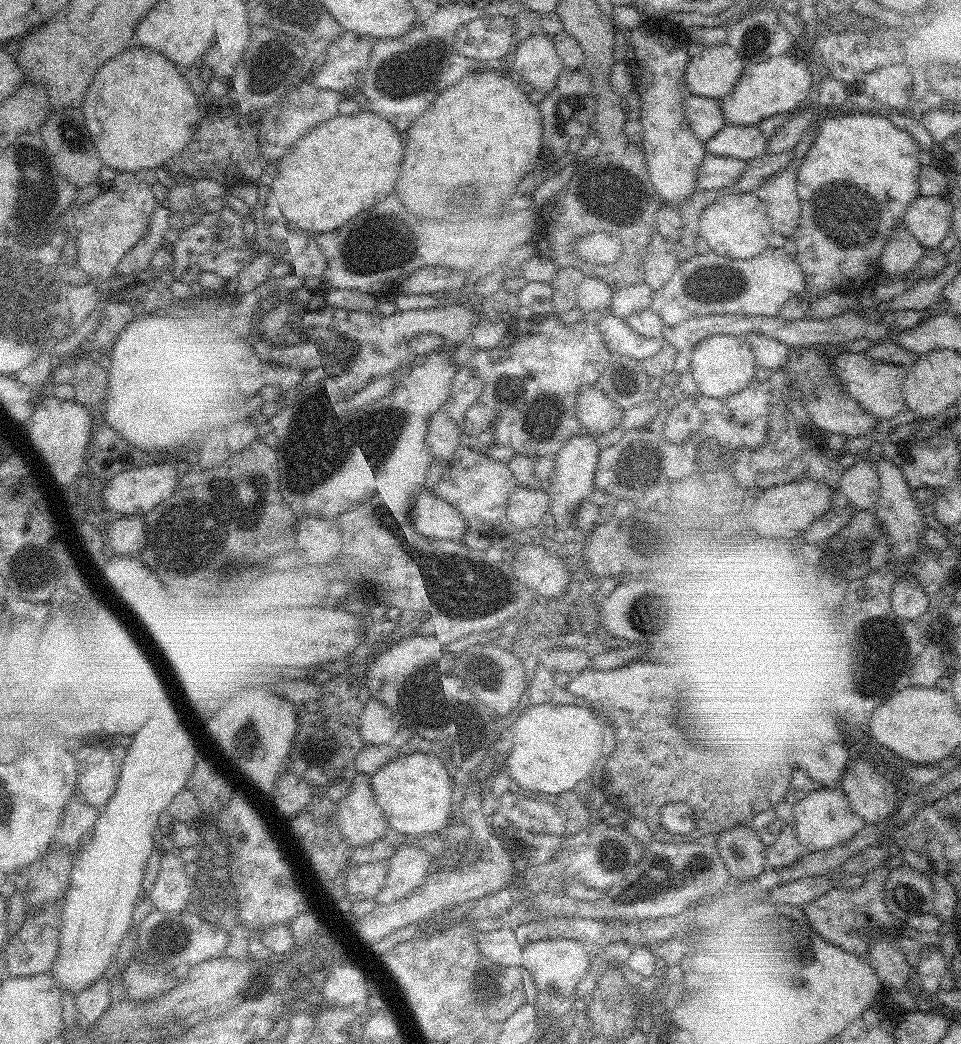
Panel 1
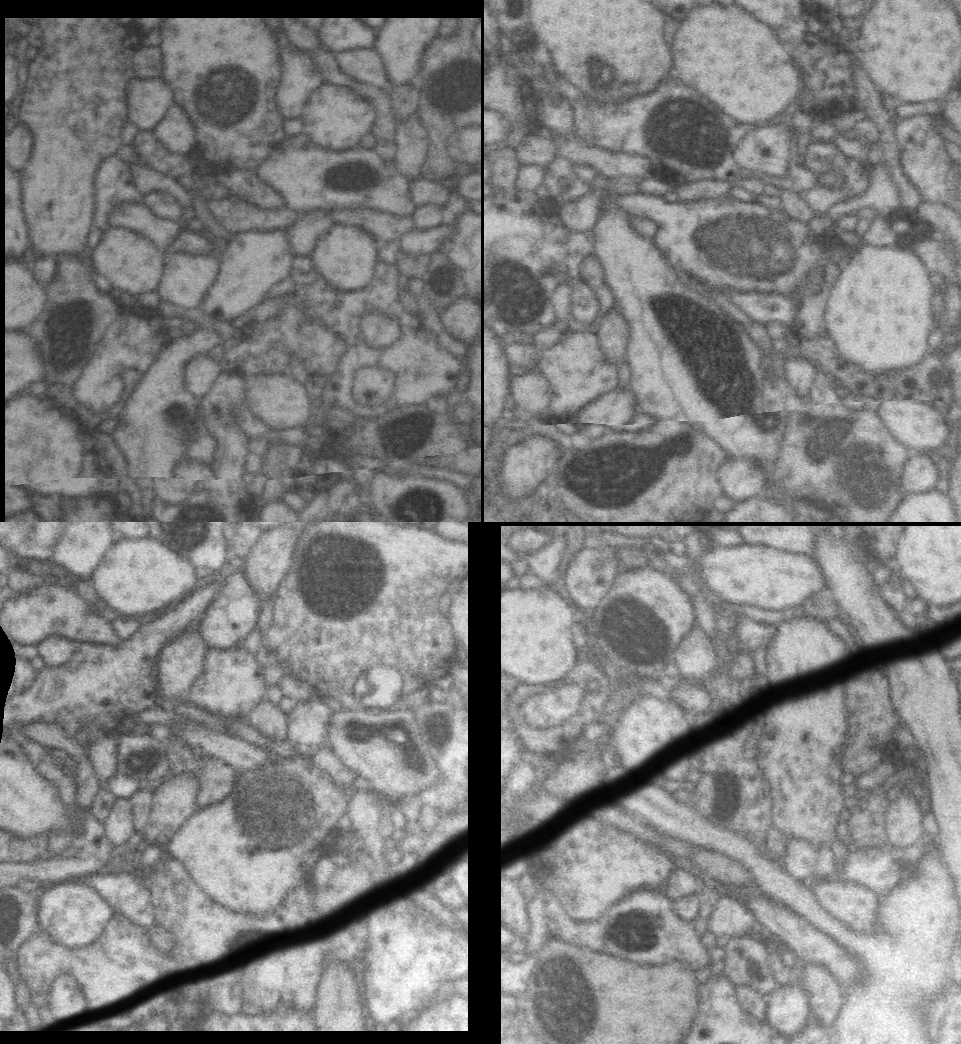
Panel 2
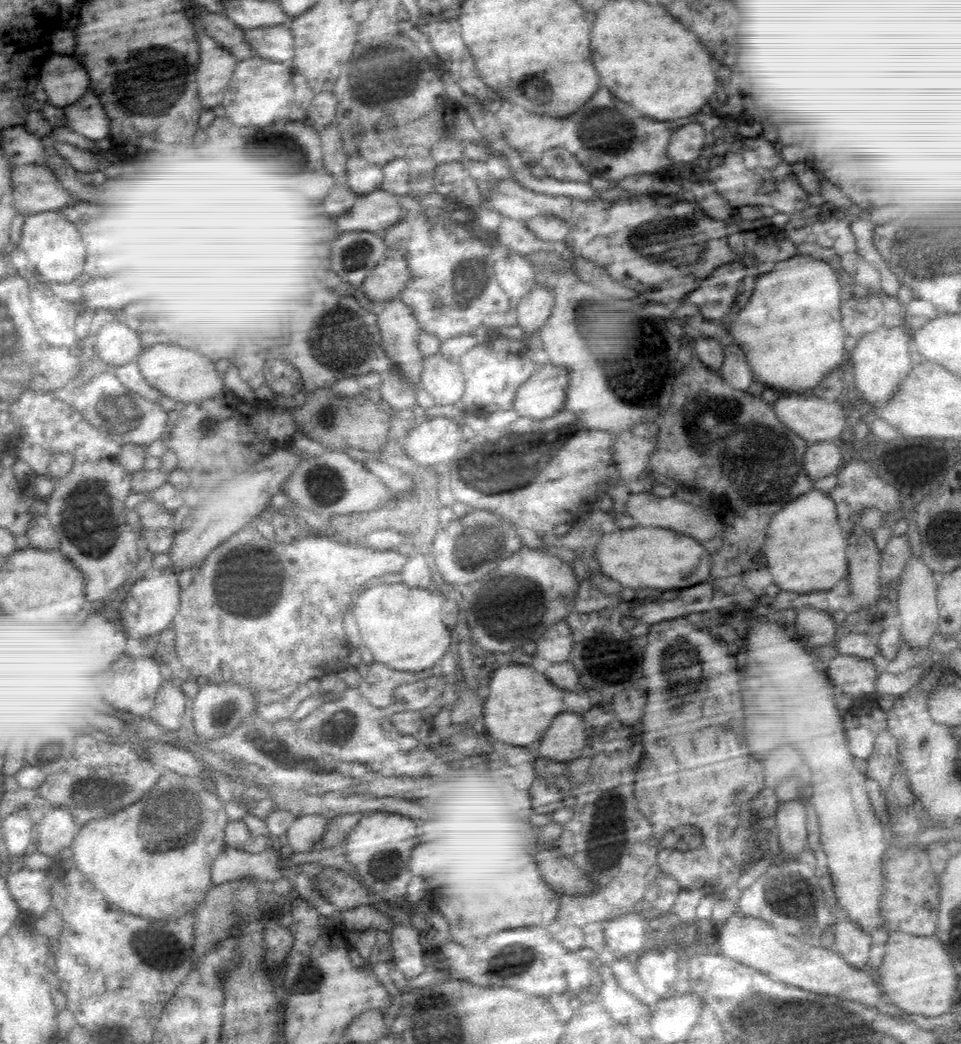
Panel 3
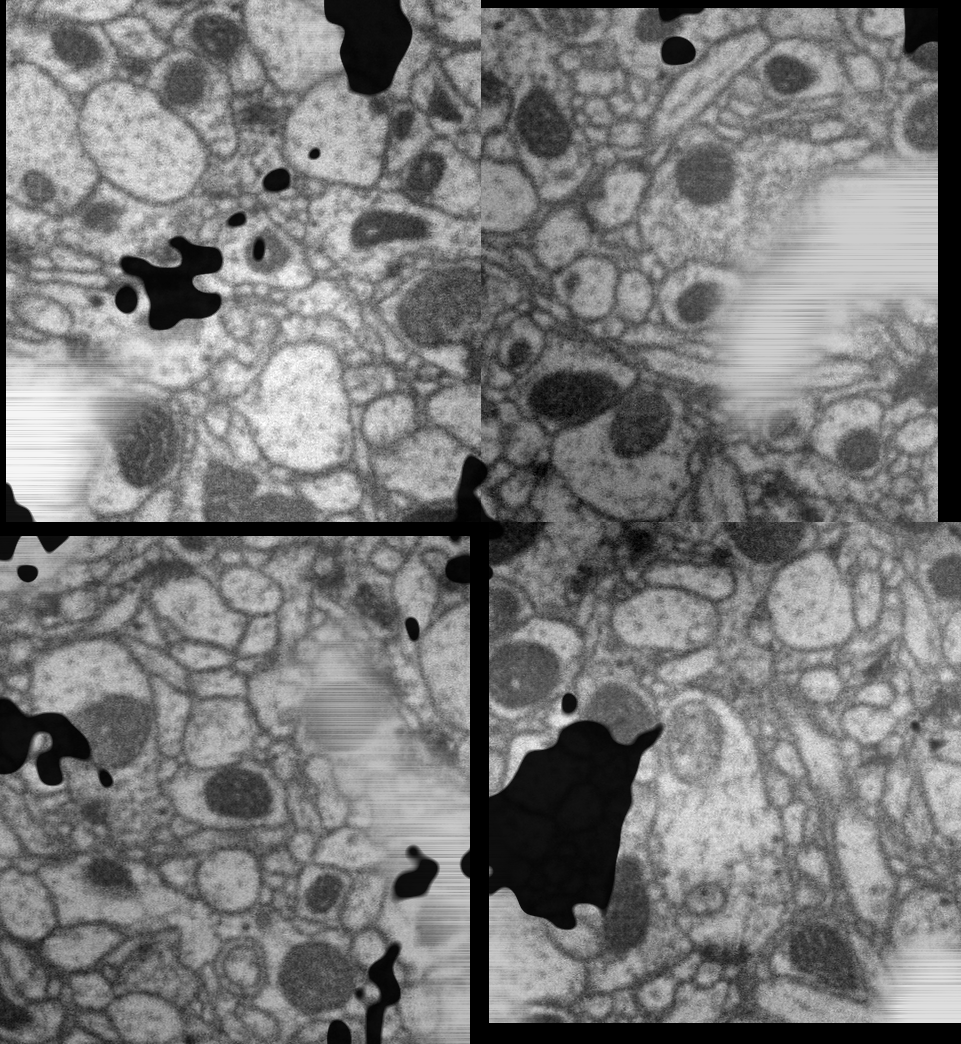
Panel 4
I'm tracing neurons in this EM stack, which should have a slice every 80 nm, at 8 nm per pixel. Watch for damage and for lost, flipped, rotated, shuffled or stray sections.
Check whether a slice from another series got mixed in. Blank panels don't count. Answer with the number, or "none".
none

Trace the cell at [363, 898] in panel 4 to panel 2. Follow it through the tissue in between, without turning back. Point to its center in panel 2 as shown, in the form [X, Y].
[464, 320]

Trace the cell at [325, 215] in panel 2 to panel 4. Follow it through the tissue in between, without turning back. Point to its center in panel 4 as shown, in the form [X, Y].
[179, 871]

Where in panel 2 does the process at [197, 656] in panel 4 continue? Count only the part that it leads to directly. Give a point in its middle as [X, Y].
[343, 31]

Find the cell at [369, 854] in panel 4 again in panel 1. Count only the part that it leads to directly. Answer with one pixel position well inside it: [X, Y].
[618, 336]

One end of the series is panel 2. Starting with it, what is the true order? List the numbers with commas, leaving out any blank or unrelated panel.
2, 1, 3, 4

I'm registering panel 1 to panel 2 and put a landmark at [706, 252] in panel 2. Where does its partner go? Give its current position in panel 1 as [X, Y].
[352, 365]

